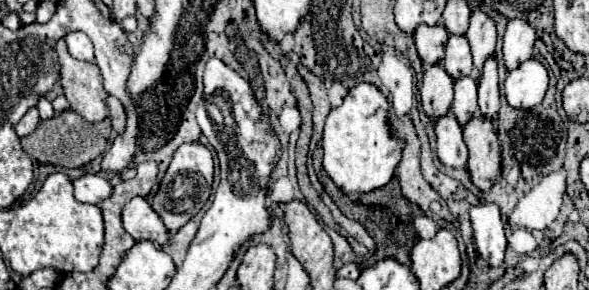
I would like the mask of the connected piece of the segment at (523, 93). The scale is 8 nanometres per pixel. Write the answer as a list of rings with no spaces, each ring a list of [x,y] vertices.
[[[529,59],[507,73],[505,79],[507,103],[515,109],[531,109],[543,101],[547,85],[549,75],[543,63],[539,63],[537,59]]]

